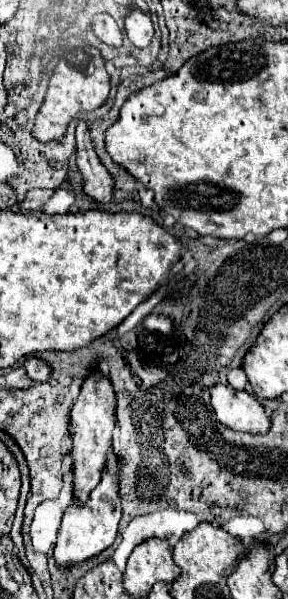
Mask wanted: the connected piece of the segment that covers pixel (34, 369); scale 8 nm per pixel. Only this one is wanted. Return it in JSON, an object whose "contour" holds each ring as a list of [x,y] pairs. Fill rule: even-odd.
{"contour":[[[29,357],[29,359],[25,361],[25,369],[27,369],[27,375],[29,375],[35,383],[47,381],[47,379],[49,379],[49,373],[51,373],[51,367],[49,367],[45,361],[37,359],[37,357]]]}

